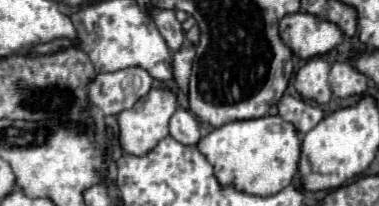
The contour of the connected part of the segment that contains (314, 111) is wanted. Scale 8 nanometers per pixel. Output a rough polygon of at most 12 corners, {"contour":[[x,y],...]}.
{"contour":[[292,95],[278,103],[278,115],[292,123],[300,135],[322,117],[318,105]]}

